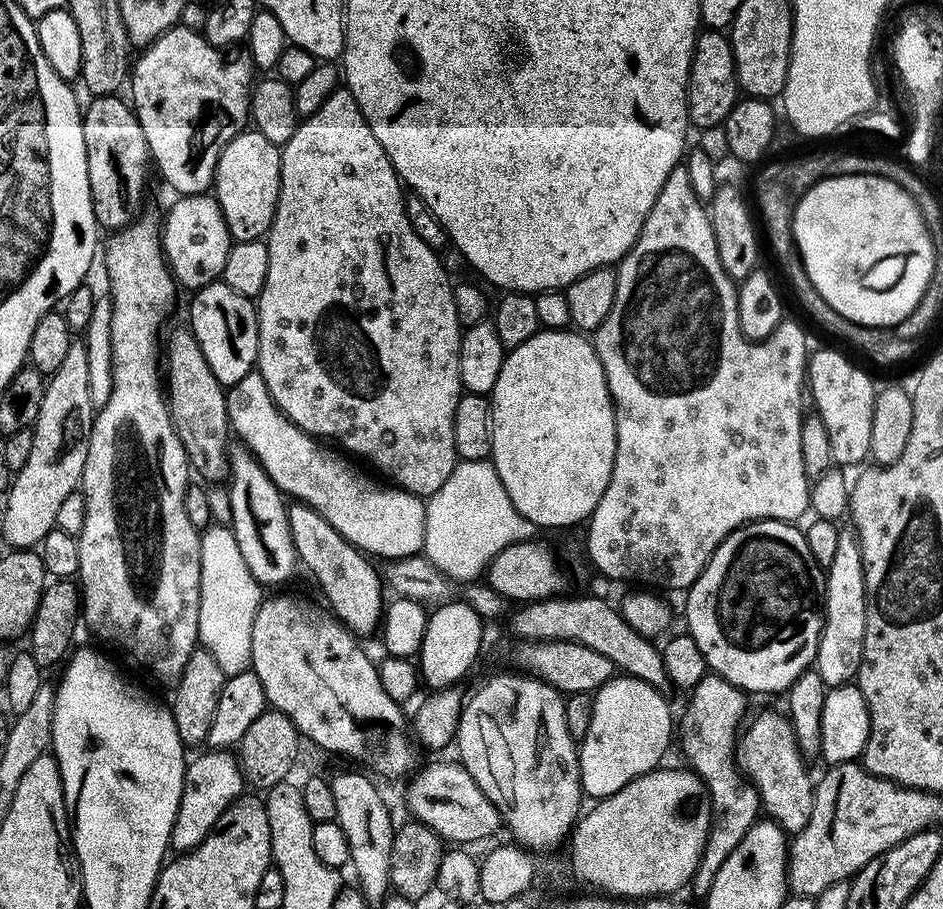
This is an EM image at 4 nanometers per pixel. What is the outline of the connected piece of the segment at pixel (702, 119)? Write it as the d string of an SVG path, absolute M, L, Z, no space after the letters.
M704 30L697 35L688 75L688 118L700 128L719 129L738 99L732 41L723 31Z

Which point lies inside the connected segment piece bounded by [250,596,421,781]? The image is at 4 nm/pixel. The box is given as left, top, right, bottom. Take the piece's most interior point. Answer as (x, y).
(313, 669)

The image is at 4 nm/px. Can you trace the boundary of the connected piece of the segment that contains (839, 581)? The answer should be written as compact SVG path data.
M850 528L839 529L836 555L824 576L822 594L823 630L820 632L819 648L816 651L815 671L825 687L851 683L860 671L864 657L866 606L865 574L862 566L859 540Z

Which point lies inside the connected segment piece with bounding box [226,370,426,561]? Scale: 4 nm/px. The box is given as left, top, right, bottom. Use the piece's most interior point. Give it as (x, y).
(380, 521)

